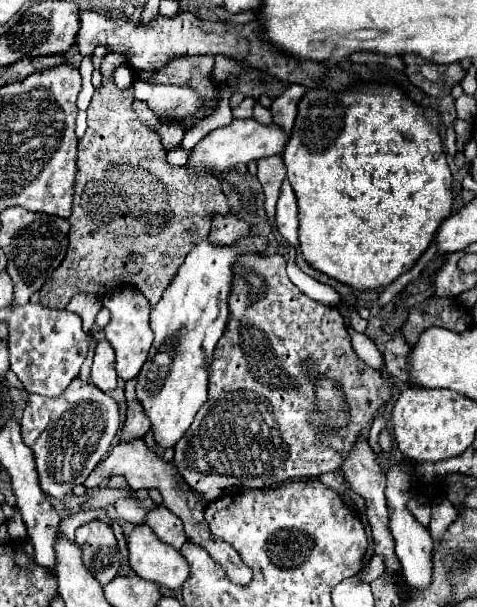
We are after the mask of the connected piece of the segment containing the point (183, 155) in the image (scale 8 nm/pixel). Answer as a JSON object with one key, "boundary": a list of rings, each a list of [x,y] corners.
{"boundary":[[[174,148],[174,150],[168,152],[168,162],[170,162],[170,164],[176,164],[176,166],[184,166],[184,164],[188,164],[188,158],[190,158],[190,150]]]}

